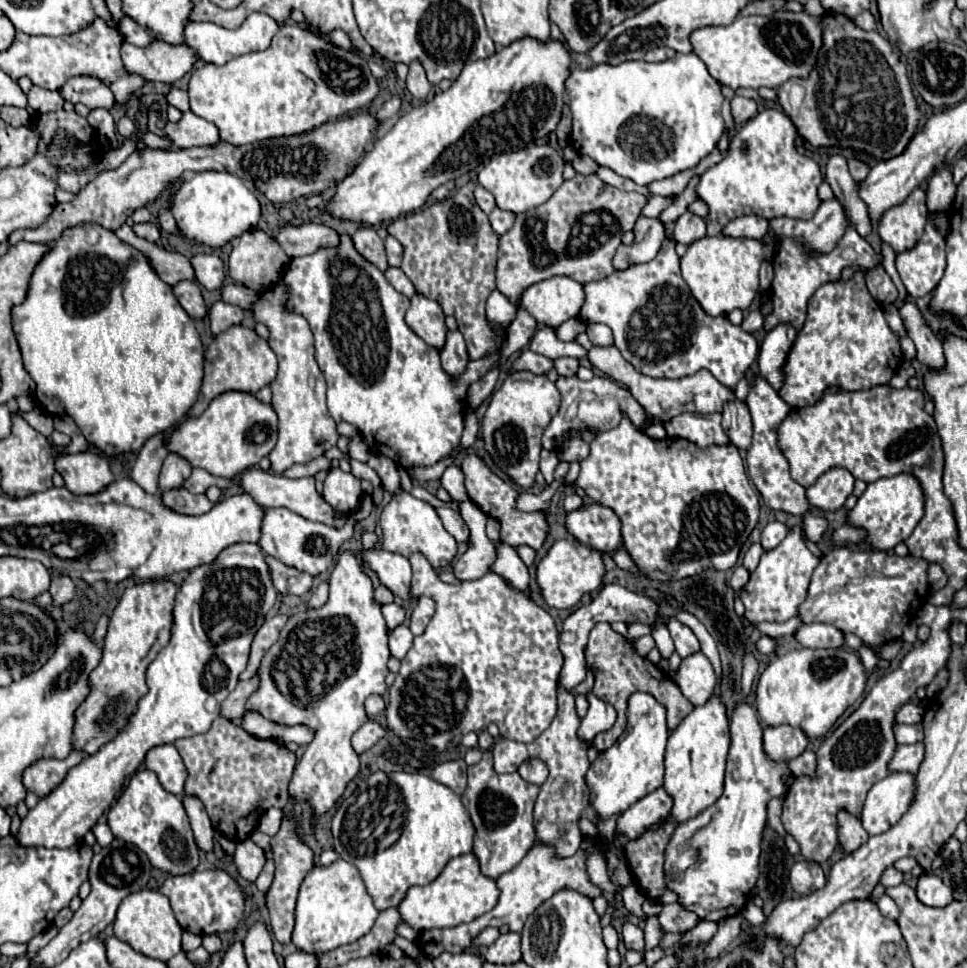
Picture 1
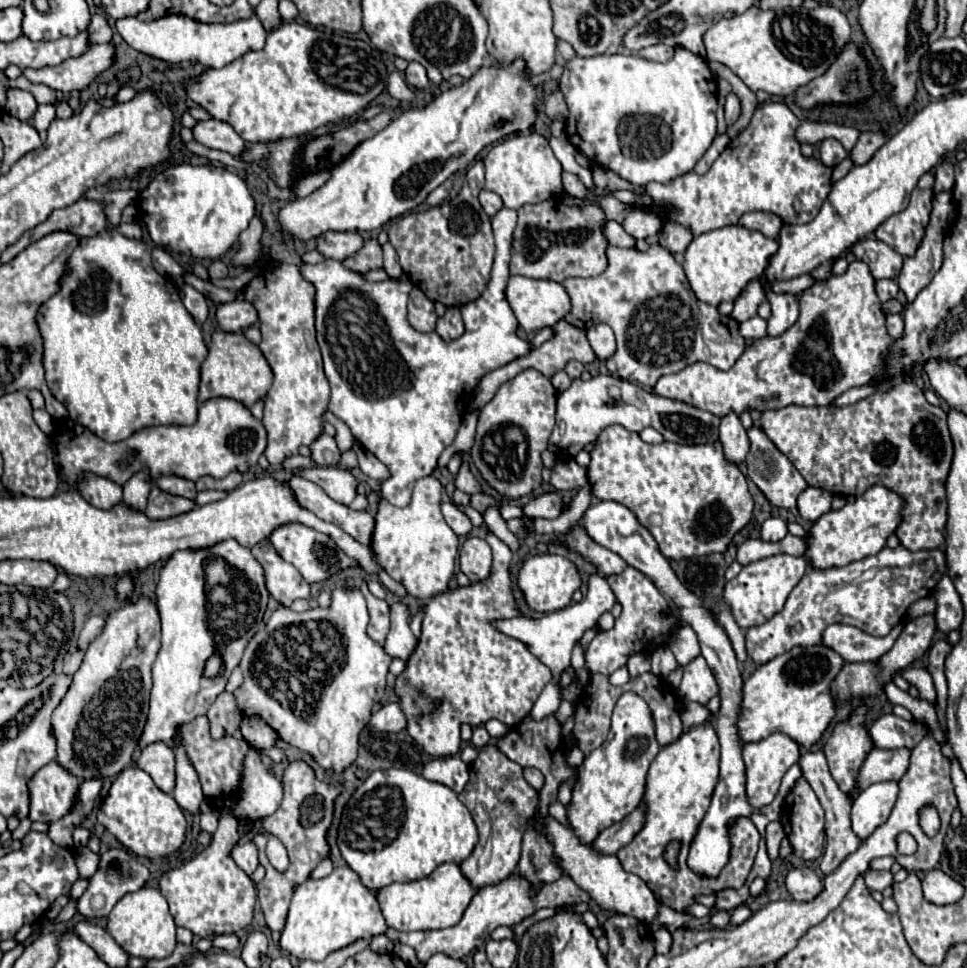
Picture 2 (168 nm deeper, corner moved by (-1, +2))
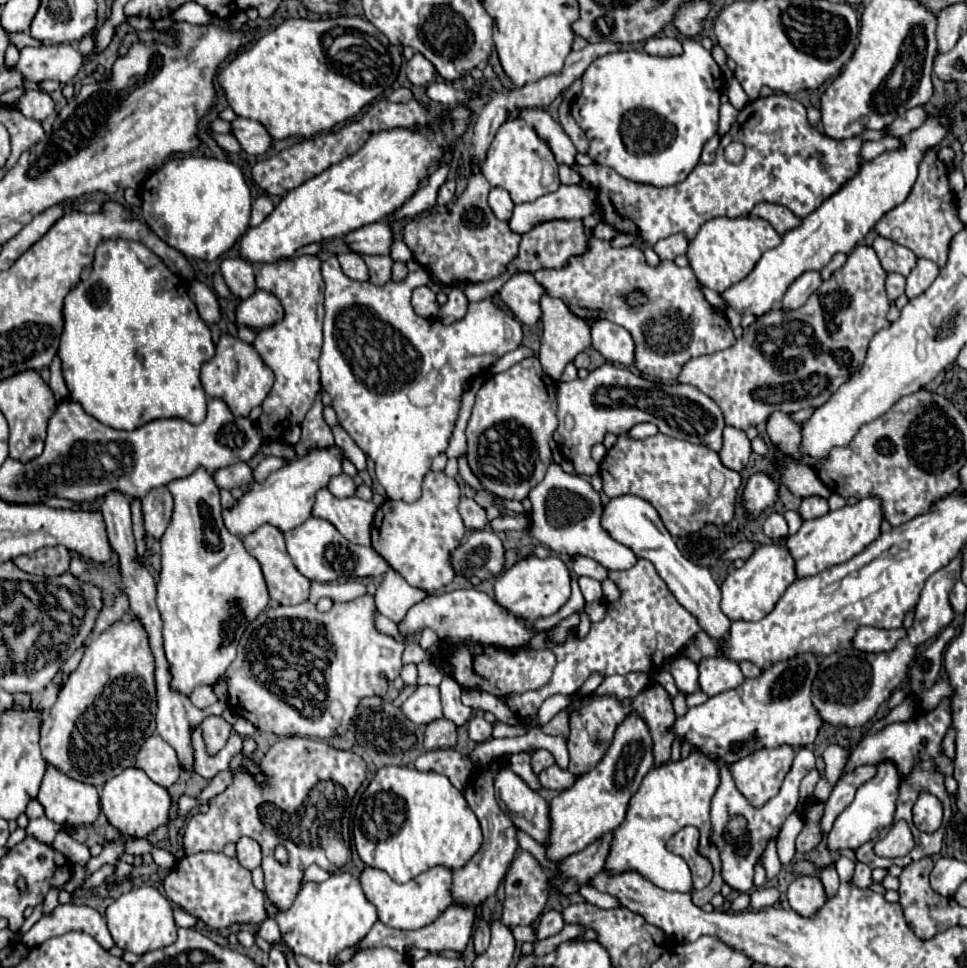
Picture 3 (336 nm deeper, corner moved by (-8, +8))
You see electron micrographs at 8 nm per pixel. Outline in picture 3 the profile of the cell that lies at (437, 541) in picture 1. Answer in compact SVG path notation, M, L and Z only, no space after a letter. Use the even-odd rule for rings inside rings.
M429 472L423 480L423 494L417 502L405 504L397 500L385 500L373 520L373 550L383 556L387 564L411 586L417 586L429 594L441 590L455 578L451 568L451 552L465 536L465 526L457 512L457 500L457 482L445 476L445 472Z

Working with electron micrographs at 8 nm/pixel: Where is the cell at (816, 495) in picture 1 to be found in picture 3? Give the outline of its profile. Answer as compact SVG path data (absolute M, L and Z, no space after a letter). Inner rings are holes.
M809 496L809 498L803 498L801 502L801 508L799 508L799 514L803 520L811 520L811 518L819 518L823 514L829 512L829 504L823 496Z

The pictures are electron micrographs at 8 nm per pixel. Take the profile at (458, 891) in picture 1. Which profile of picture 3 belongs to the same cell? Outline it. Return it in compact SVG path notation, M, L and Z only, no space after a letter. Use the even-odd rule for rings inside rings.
M435 866L419 874L417 878L399 884L377 868L365 868L361 874L361 886L365 888L365 896L369 896L369 900L377 906L379 920L383 924L389 924L391 928L399 930L415 930L435 922L455 902L451 894L451 880L453 880L451 876L453 876L451 868Z

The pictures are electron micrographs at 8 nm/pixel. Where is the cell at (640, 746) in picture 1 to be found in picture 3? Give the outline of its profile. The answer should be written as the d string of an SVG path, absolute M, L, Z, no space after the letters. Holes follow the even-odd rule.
M631 710L617 726L615 736L601 762L587 774L579 776L571 788L563 790L551 800L549 806L553 820L553 844L547 848L547 856L559 862L573 852L581 852L603 834L615 830L625 820L629 800L641 786L645 774L653 768L653 764L653 738L649 726L639 712Z

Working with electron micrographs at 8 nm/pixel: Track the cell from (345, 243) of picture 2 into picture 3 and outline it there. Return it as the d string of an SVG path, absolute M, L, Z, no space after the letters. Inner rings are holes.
M385 222L367 224L363 228L349 232L343 238L347 248L361 254L361 256L363 254L389 254L391 240L393 240L391 228Z

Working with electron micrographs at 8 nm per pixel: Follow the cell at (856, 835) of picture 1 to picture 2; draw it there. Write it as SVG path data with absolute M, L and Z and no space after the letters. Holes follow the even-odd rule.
M820 750L806 752L798 760L798 764L802 766L804 778L808 780L808 784L816 792L816 796L818 796L824 812L826 812L826 850L824 850L824 856L822 856L822 862L820 862L820 870L826 876L826 874L832 874L842 864L842 860L860 846L860 838L850 828L850 806L852 804L850 804L848 796L838 788L838 784L834 782L834 778L830 776L830 770L828 770L826 758L824 758L824 752L820 752Z

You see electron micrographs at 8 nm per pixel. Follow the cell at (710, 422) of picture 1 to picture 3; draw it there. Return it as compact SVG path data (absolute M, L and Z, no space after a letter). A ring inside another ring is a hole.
M609 362L595 368L585 380L559 384L557 404L559 428L555 430L555 442L563 456L573 462L579 476L589 478L599 474L599 464L589 460L589 452L593 444L603 442L605 432L621 434L641 422L651 422L661 430L661 434L687 440L691 444L703 444L713 450L721 448L721 432L725 426L723 414L707 394L689 384L657 384ZM567 418L571 418L571 424L567 424Z

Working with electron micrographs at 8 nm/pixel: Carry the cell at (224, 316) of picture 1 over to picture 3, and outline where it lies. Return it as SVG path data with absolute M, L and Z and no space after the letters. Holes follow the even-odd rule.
M257 290L249 298L239 302L235 316L237 316L237 324L259 330L259 328L271 326L277 320L281 320L283 308L273 294Z

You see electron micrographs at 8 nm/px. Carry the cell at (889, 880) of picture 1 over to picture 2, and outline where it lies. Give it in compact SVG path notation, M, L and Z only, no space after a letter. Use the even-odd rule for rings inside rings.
M872 870L872 872L866 874L864 882L866 882L868 890L880 890L882 892L886 886L892 884L892 872L888 872L888 870Z

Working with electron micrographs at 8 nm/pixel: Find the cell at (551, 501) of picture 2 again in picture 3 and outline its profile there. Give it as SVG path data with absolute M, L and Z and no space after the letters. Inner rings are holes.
M551 464L545 478L529 492L529 500L533 502L529 532L553 552L587 556L607 570L629 570L637 562L631 548L619 544L601 528L603 504L599 494L585 478L577 474L567 474L561 470L559 464Z

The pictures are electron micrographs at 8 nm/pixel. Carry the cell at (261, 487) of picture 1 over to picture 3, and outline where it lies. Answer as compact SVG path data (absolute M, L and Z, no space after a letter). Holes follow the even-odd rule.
M327 488L317 492L313 516L329 520L349 542L371 546L371 524L377 512L377 504L371 500L361 500L357 496L351 498L335 498Z

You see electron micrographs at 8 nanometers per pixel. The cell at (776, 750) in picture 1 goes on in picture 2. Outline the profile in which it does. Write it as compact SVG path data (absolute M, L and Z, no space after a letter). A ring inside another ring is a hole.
M772 734L768 738L760 740L760 742L746 744L742 748L742 760L744 760L744 766L746 766L746 796L748 796L748 802L754 808L762 808L762 806L770 804L774 800L778 788L780 788L780 780L782 780L784 772L794 762L798 762L798 758L800 758L800 746L784 734Z

